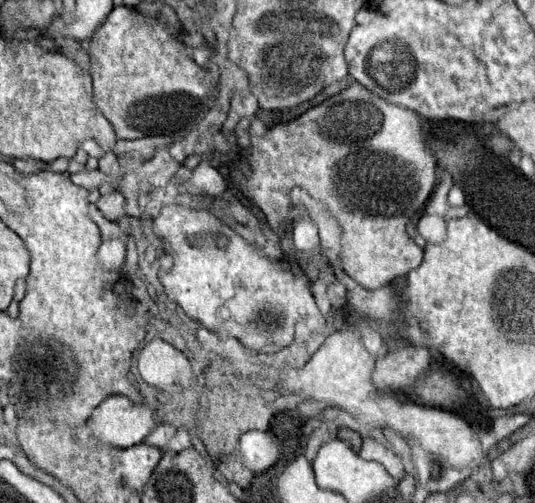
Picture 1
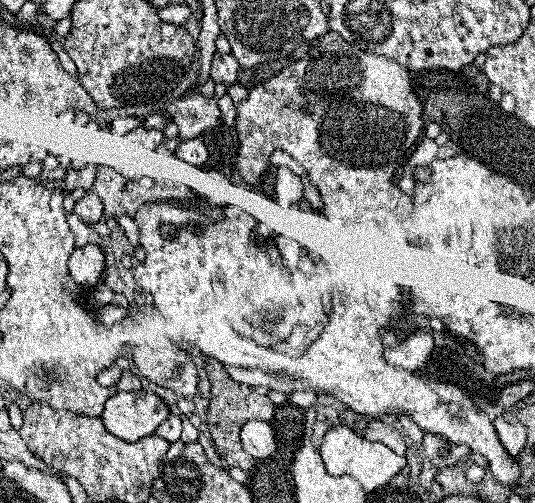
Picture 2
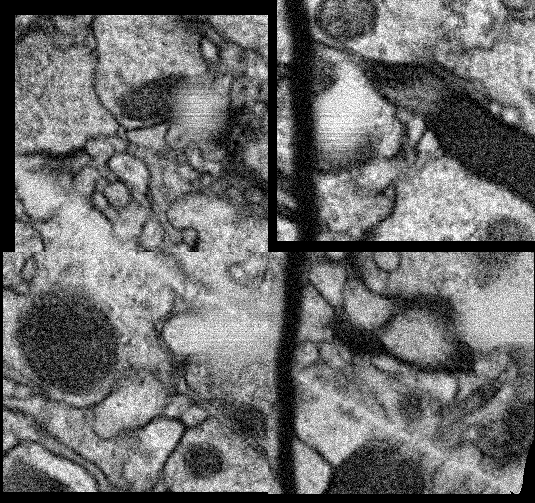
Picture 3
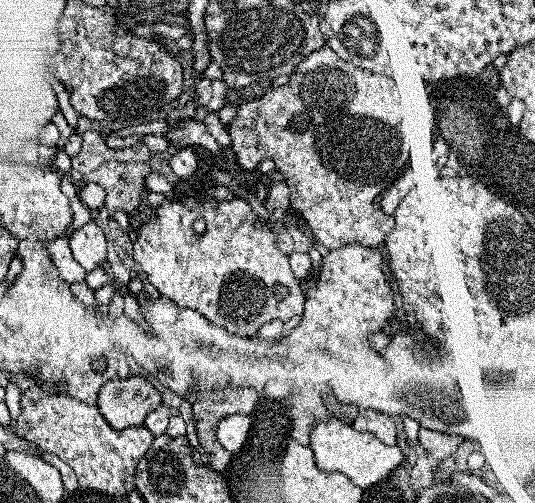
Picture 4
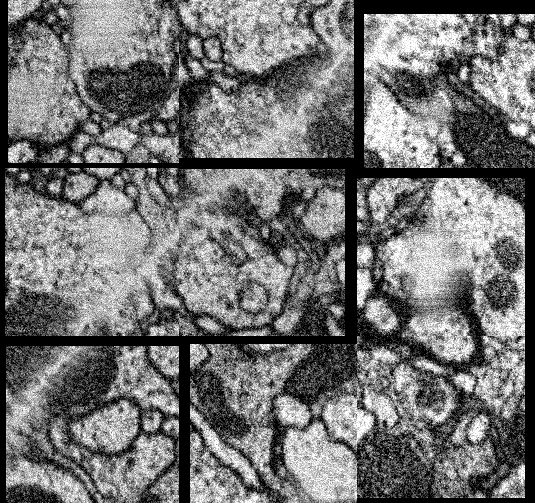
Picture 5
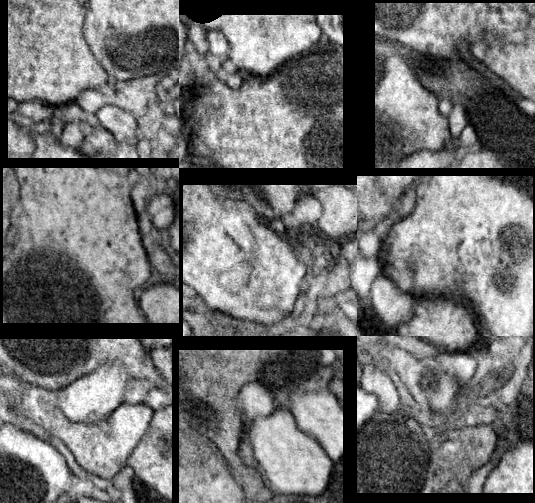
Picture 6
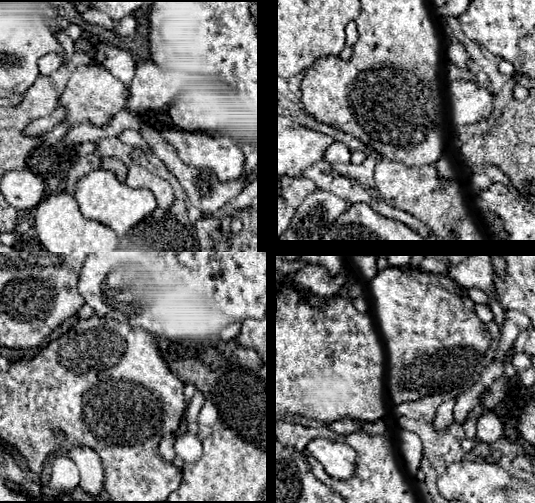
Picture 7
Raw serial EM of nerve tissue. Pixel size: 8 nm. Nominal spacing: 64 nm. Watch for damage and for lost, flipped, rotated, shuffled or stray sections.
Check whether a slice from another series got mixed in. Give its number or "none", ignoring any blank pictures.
none

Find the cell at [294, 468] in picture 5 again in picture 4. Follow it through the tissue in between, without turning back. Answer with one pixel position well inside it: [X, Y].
[326, 499]

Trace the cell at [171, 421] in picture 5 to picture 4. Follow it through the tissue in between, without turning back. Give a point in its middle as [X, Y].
[177, 427]

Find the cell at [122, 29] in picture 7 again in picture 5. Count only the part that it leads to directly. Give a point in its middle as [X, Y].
[363, 257]

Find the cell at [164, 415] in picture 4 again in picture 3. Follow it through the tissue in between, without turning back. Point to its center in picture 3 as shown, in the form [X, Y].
[177, 404]

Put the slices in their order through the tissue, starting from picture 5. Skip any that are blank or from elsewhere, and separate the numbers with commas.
5, 6, 3, 7, 1, 2, 4

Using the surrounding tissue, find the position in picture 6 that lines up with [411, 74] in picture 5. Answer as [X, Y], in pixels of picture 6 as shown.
[424, 47]

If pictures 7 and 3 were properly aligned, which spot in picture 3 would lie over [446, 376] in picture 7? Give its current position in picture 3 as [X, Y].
[171, 106]

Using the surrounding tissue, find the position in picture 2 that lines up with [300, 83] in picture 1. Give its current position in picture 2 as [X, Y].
[280, 37]

